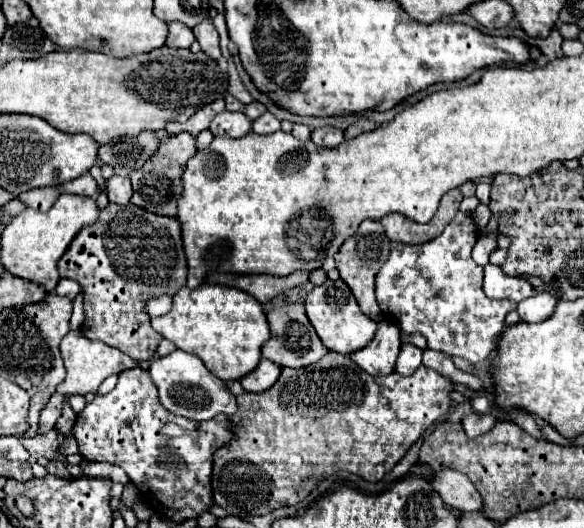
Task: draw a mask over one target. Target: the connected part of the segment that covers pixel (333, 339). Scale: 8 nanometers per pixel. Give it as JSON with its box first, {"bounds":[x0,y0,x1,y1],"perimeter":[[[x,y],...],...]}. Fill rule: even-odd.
{"bounds":[306,279,376,355],"perimeter":[[[328,279],[324,285],[314,287],[306,297],[306,313],[308,313],[312,327],[316,329],[318,337],[322,339],[322,343],[330,351],[336,351],[342,355],[352,355],[356,349],[366,347],[376,331],[376,321],[372,321],[370,317],[366,317],[360,311],[352,291],[348,289],[348,285],[342,279],[338,279],[338,281]]]}

